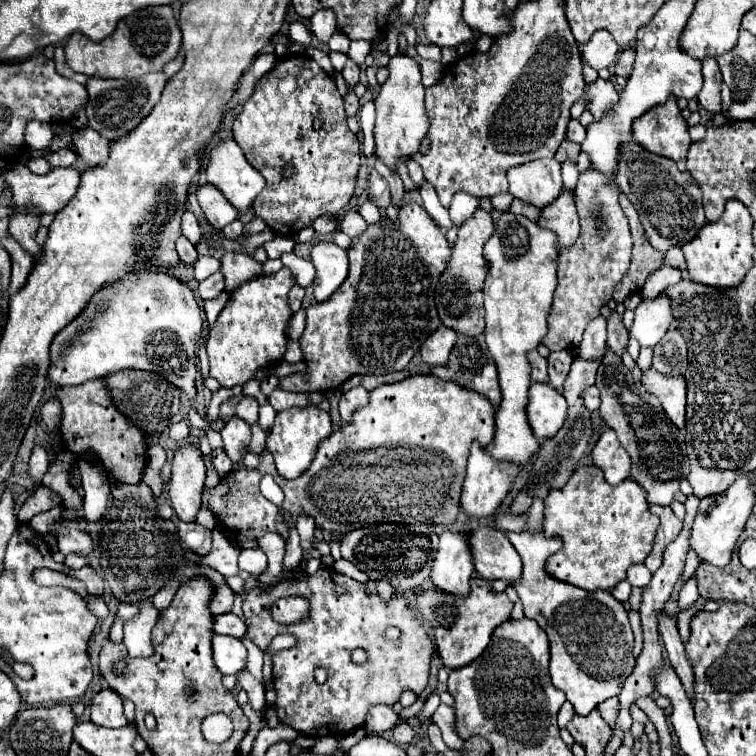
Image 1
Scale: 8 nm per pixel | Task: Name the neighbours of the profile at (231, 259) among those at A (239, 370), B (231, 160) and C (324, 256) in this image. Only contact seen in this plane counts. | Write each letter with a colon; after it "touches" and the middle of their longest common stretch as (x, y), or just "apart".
A: touches (246, 282)
B: apart
C: apart

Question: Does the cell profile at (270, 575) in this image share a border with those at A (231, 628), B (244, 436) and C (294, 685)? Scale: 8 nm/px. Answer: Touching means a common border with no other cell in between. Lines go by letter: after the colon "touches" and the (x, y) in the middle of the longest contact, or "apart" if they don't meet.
A: apart
B: apart
C: touches (269, 584)

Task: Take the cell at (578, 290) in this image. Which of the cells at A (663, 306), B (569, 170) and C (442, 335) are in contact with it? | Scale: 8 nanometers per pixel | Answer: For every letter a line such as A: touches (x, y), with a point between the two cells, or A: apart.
A: apart
B: touches (576, 183)
C: apart

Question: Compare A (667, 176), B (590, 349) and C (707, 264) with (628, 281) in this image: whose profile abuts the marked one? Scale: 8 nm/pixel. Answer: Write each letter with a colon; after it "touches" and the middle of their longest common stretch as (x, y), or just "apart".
A: touches (641, 223)
B: apart
C: apart

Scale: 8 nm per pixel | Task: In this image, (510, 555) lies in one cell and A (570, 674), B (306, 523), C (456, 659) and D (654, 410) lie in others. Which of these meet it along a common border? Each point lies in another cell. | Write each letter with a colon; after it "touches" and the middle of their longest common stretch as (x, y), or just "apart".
A: touches (518, 556)
B: apart
C: touches (484, 578)
D: apart

